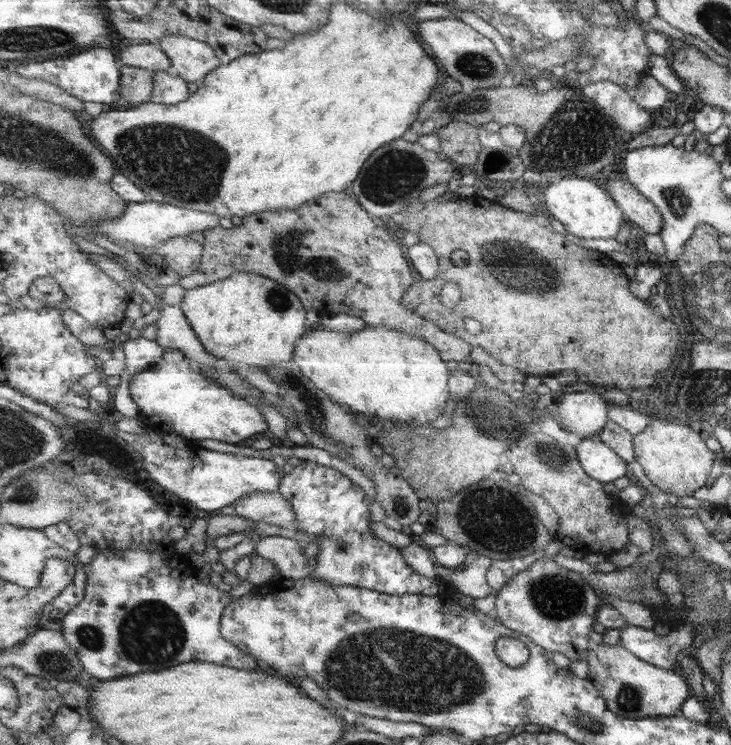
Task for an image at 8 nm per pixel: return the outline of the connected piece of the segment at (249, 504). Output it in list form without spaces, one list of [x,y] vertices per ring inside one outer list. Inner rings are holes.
[[[280,491],[249,494],[233,506],[237,515],[250,521],[273,524],[281,528],[297,528],[296,511]]]

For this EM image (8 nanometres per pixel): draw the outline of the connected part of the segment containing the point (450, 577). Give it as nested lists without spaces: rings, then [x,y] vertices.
[[[471,550],[465,566],[457,570],[437,564],[436,578],[452,585],[456,592],[471,596],[473,599],[485,598],[489,594],[496,594],[487,583],[487,570],[491,562],[493,559]]]

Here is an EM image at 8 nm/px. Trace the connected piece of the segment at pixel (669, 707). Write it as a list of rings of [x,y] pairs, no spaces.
[[[620,643],[613,646],[593,646],[586,662],[589,665],[588,678],[596,683],[596,687],[604,695],[609,710],[625,718],[679,715],[691,694],[691,688],[683,675],[645,662],[645,659],[639,658]]]

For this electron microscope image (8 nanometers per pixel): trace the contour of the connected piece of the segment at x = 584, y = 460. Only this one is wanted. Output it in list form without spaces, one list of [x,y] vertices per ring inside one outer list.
[[[599,438],[581,439],[577,445],[577,454],[585,472],[599,482],[615,482],[617,478],[630,477],[627,462]]]

